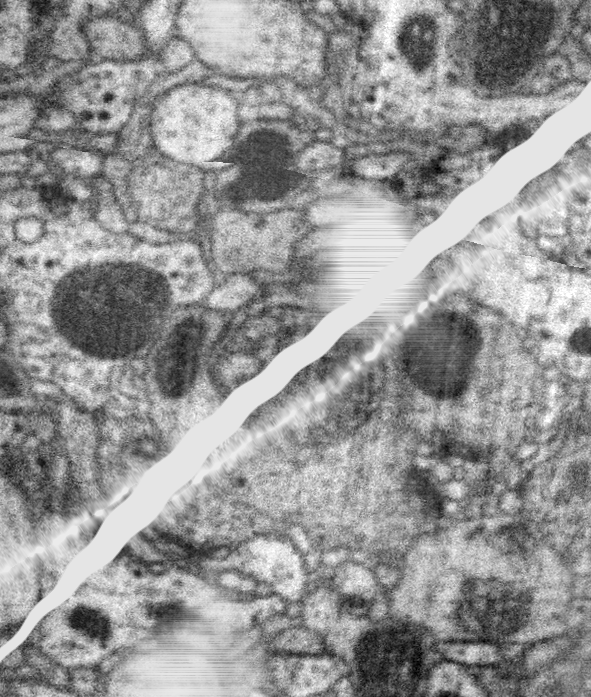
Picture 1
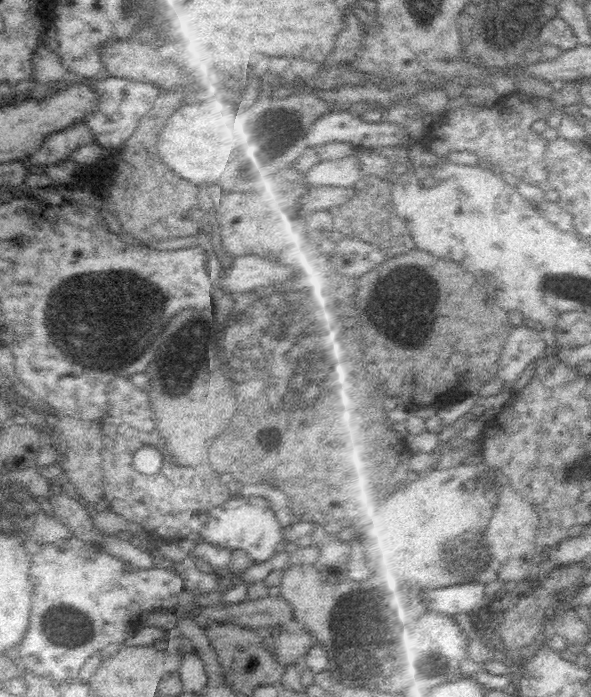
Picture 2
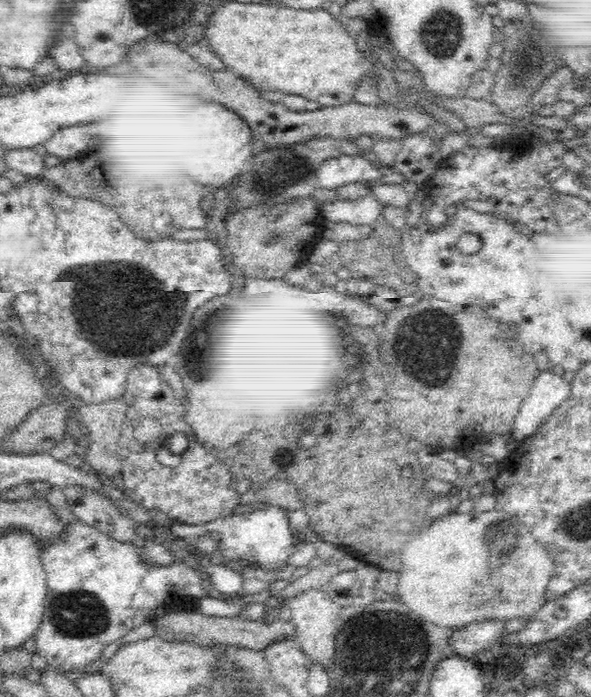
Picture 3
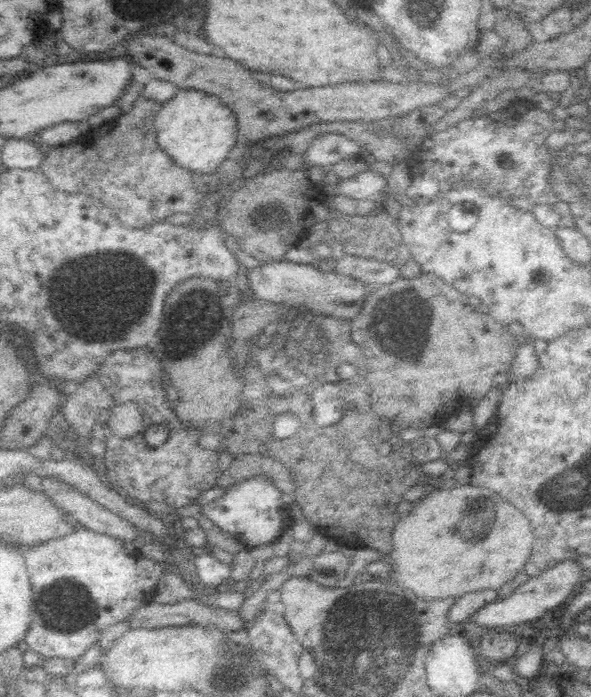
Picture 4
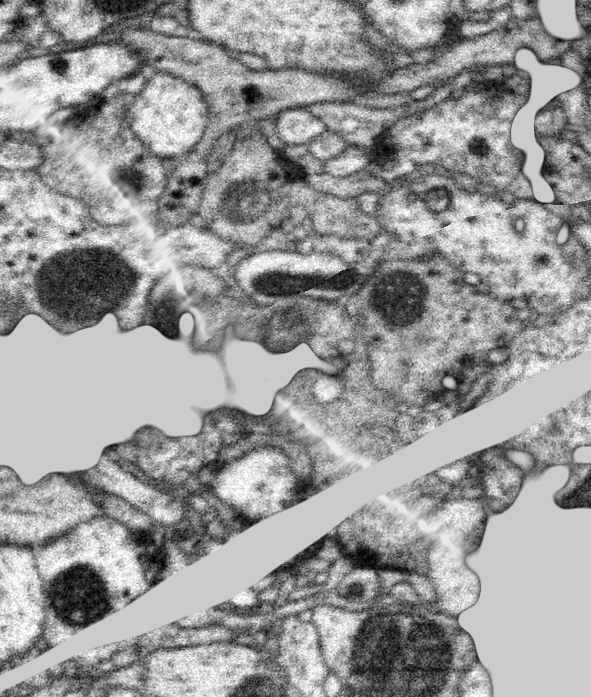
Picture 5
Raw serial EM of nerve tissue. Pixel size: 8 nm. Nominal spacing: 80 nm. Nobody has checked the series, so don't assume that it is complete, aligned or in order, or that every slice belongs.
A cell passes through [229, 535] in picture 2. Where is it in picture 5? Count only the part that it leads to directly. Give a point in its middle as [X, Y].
[261, 488]

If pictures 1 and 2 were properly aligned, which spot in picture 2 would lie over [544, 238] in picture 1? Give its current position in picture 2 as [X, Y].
[520, 186]

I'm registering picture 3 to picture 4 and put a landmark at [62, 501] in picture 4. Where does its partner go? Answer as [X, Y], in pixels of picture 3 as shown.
[80, 508]

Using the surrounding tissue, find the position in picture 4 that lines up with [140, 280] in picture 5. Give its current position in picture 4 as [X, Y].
[153, 283]

